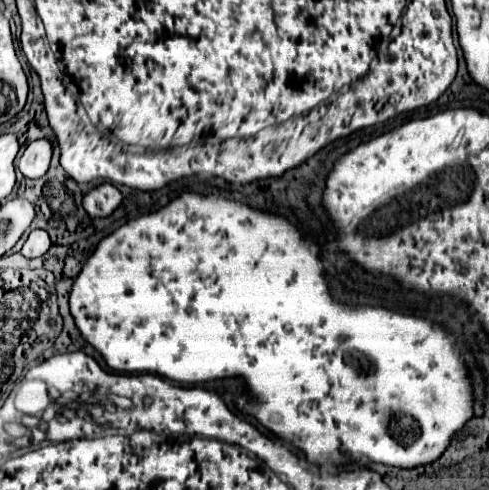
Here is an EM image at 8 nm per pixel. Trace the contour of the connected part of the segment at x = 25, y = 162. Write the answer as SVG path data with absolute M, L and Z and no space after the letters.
M37 139L29 143L23 155L19 157L19 171L29 179L37 179L47 173L49 161L51 161L51 143L47 139Z

